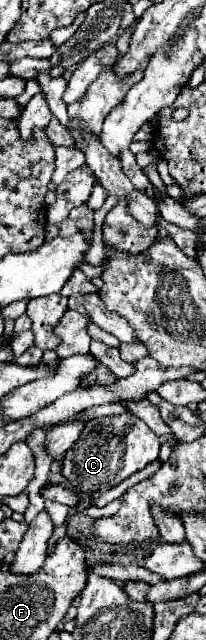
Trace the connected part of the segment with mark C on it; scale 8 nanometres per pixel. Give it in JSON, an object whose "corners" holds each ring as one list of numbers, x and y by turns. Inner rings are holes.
{"corners":[[125,412,119,416,103,416,85,424,83,434,75,442,71,450,67,450,63,460,63,476,71,482,71,486,83,494,105,492,137,470,145,468,149,462,159,456,159,440,151,434,145,422,139,422,135,414],[103,428,103,430,99,430]]}

